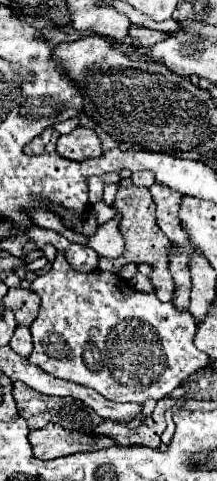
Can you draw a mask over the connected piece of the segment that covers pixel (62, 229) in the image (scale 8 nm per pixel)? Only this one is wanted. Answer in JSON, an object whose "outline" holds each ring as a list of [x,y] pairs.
{"outline":[[[36,210],[36,214],[32,214],[30,218],[34,220],[36,226],[56,230],[56,232],[60,232],[62,236],[66,236],[66,238],[72,240],[72,242],[78,242],[78,244],[86,244],[86,242],[88,242],[88,238],[76,236],[76,232],[72,232],[72,230],[68,230],[64,224],[60,224],[60,218],[58,218],[58,216],[54,216],[54,214],[50,214],[50,212],[46,214],[46,210]]]}

